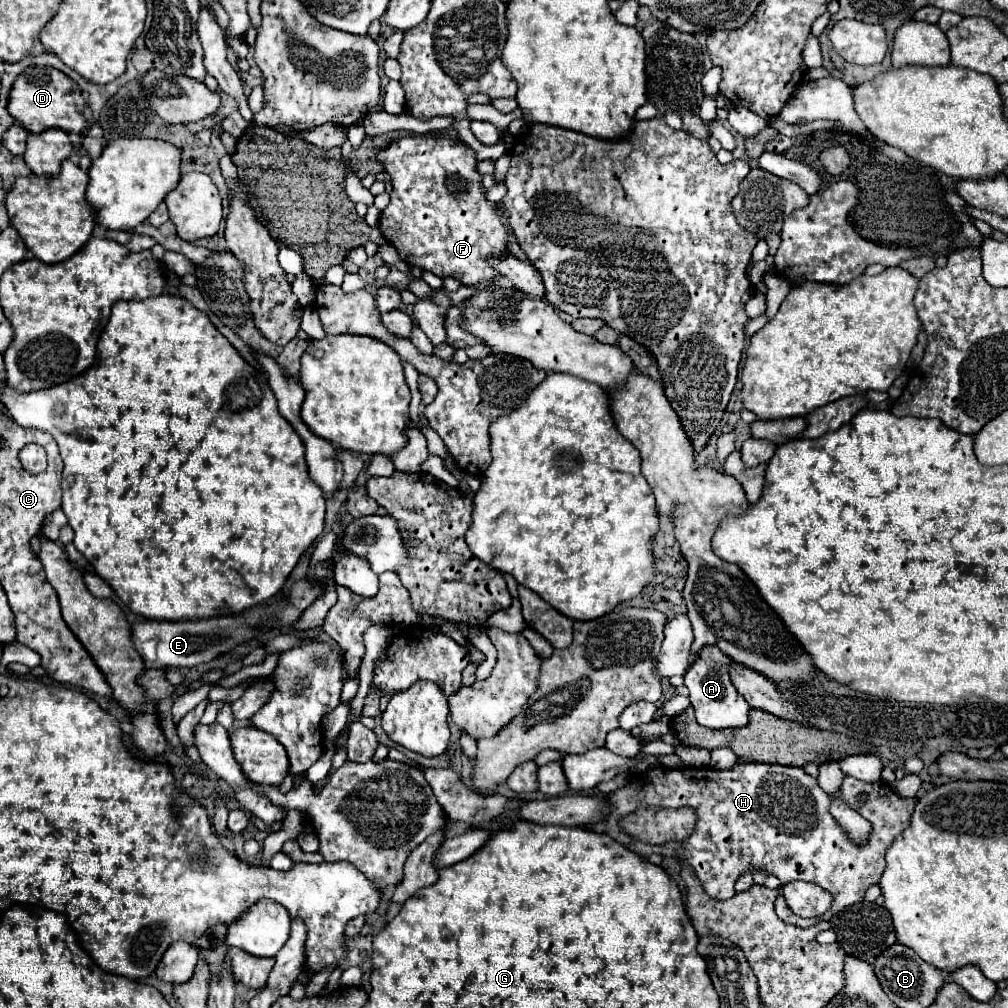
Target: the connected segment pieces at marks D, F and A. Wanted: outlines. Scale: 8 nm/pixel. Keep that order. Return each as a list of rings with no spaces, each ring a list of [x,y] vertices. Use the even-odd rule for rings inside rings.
[[[40,66],[28,68],[18,76],[10,92],[10,104],[8,104],[10,114],[32,134],[46,132],[50,128],[82,134],[86,130],[86,118],[82,114],[84,108],[86,102],[82,98],[82,90],[72,78],[54,68],[40,68]]]
[[[408,136],[392,142],[376,156],[376,160],[384,162],[394,186],[390,192],[390,204],[380,214],[380,232],[384,234],[386,242],[398,250],[400,260],[404,260],[408,266],[428,270],[440,278],[456,278],[468,288],[500,278],[500,272],[488,260],[508,252],[506,242],[510,226],[506,216],[498,212],[498,204],[486,198],[482,174],[476,168],[478,160],[470,146],[448,138]]]
[[[706,646],[696,654],[694,664],[684,674],[684,684],[690,690],[690,700],[696,712],[696,720],[706,728],[722,730],[722,728],[738,728],[748,724],[750,704],[740,696],[740,692],[732,684],[730,678],[732,662],[734,660],[730,660],[730,656],[726,656],[718,646]]]

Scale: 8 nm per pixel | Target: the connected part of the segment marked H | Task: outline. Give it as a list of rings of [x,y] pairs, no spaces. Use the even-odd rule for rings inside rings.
[[[738,762],[734,770],[714,770],[712,766],[704,768],[654,768],[646,772],[638,772],[630,778],[630,782],[616,790],[612,796],[612,812],[600,824],[588,824],[594,832],[604,832],[618,843],[637,854],[651,854],[651,845],[635,840],[621,831],[619,822],[636,808],[682,808],[690,806],[696,810],[698,822],[694,826],[694,834],[674,846],[678,858],[686,858],[700,878],[704,890],[710,898],[728,900],[736,894],[734,884],[738,876],[746,870],[764,868],[768,874],[776,874],[782,884],[792,880],[806,880],[828,890],[834,900],[832,908],[820,918],[800,918],[796,916],[784,898],[776,898],[776,914],[782,922],[794,924],[800,928],[814,926],[818,920],[830,920],[842,908],[848,908],[856,902],[864,900],[866,890],[872,884],[880,882],[880,876],[886,868],[886,848],[894,842],[894,838],[910,826],[910,816],[916,806],[916,798],[898,796],[892,786],[884,782],[862,782],[846,776],[840,786],[842,800],[852,806],[872,822],[874,830],[870,840],[864,846],[856,846],[844,834],[840,824],[830,814],[832,796],[826,794],[816,778],[808,776],[802,768],[794,766],[770,766],[770,764],[754,764],[754,762]],[[850,792],[868,792],[868,802],[864,806],[856,806]]]

